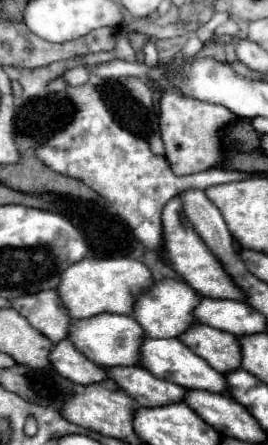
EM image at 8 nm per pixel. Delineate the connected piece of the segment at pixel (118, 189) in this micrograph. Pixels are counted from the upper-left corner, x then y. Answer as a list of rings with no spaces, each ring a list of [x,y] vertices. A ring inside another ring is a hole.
[[[84,83],[78,87],[68,85],[66,99],[72,105],[72,119],[62,129],[54,131],[48,139],[40,141],[36,147],[36,155],[42,163],[50,169],[80,179],[90,189],[94,189],[104,201],[112,215],[124,221],[138,241],[142,241],[150,251],[162,255],[162,221],[160,213],[162,207],[178,195],[182,189],[192,187],[212,187],[230,181],[238,181],[248,177],[240,171],[226,171],[226,169],[208,169],[194,175],[178,177],[172,173],[168,161],[158,157],[150,151],[144,139],[130,135],[130,131],[122,129],[102,103],[94,83]]]

